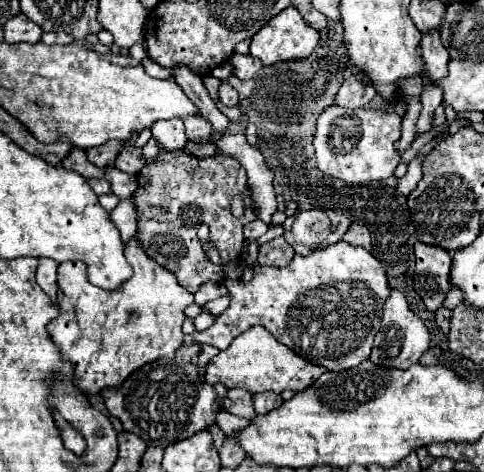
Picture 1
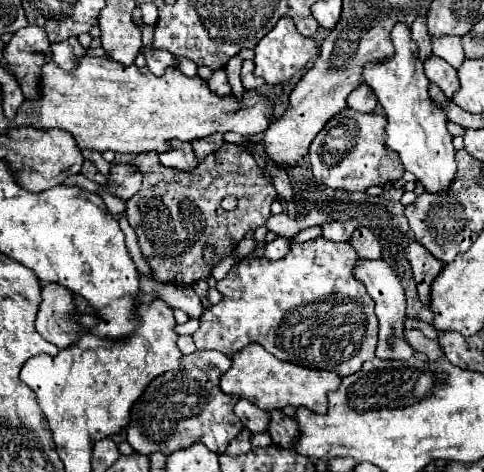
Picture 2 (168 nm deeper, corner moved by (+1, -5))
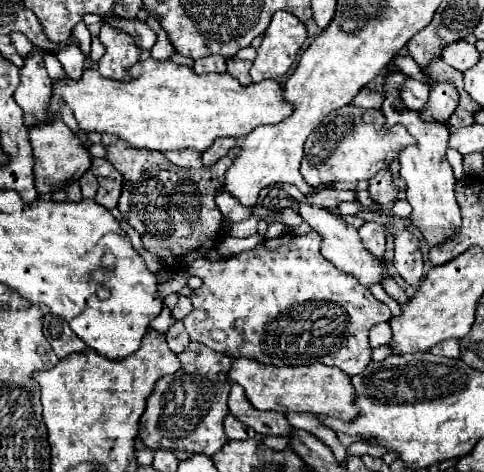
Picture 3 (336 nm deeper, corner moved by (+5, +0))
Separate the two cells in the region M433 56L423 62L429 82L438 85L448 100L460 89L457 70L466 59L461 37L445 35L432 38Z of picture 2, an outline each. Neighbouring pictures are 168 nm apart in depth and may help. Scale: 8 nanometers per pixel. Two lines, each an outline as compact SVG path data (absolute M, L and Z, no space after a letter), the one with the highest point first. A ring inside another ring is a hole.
M445 35L432 38L433 55L448 62L449 66L456 71L466 59L461 37Z
M434 55L423 62L423 68L428 81L438 85L444 96L452 100L454 93L460 89L457 71L448 62Z

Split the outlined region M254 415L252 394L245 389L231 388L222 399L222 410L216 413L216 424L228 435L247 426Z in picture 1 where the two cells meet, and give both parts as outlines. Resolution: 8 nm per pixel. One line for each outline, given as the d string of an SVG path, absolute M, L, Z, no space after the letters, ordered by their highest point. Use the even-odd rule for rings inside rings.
M231 388L222 399L222 410L239 418L251 420L255 414L252 394L245 389Z
M225 410L217 411L216 424L221 428L221 431L225 434L231 434L234 430L243 429L244 426L249 424L249 419L239 418Z

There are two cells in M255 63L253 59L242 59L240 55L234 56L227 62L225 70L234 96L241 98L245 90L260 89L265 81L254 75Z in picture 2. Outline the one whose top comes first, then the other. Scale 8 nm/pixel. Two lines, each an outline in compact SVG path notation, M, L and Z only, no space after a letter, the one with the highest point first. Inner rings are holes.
M237 55L230 59L225 67L232 93L238 98L241 98L242 93L245 92L244 85L242 85L241 82L241 68L243 62L244 59L242 59L240 55Z
M244 59L241 68L241 82L245 90L260 89L264 86L265 81L254 75L255 63L253 59Z

